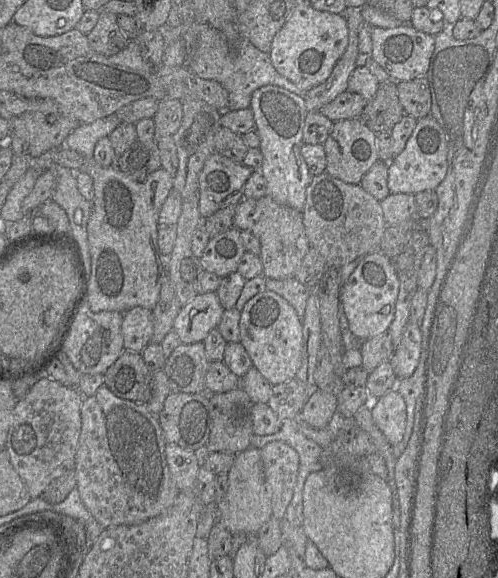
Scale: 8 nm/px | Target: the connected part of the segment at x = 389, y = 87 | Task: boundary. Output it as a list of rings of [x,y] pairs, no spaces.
[[[389,78],[379,82],[374,97],[367,101],[360,119],[377,134],[391,132],[404,114],[398,97],[397,82]]]

